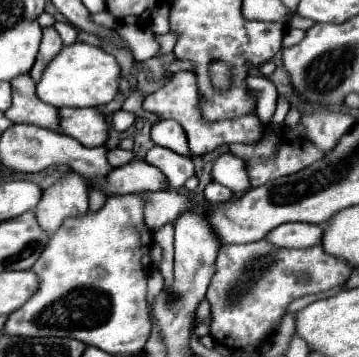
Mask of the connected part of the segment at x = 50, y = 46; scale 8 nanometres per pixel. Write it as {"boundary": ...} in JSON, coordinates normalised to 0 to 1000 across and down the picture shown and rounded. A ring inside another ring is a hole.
{"boundary":[[[134,76],[134,81],[117,81],[117,120],[111,120],[111,143],[106,143],[106,160],[100,160],[100,176],[84,199],[84,216],[106,232],[106,216],[117,216],[123,193],[128,193],[128,176],[139,176],[139,165],[150,165],[150,154],[162,154],[173,143],[173,115],[162,104],[162,92]]]}

